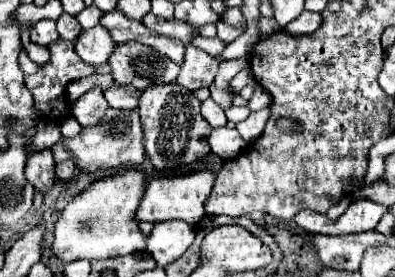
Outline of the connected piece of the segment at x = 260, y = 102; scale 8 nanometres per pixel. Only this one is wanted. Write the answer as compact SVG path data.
M255 85L255 93L249 99L249 109L251 111L259 111L259 109L265 109L269 105L271 105L271 95L267 95L267 91L263 91L263 87Z

